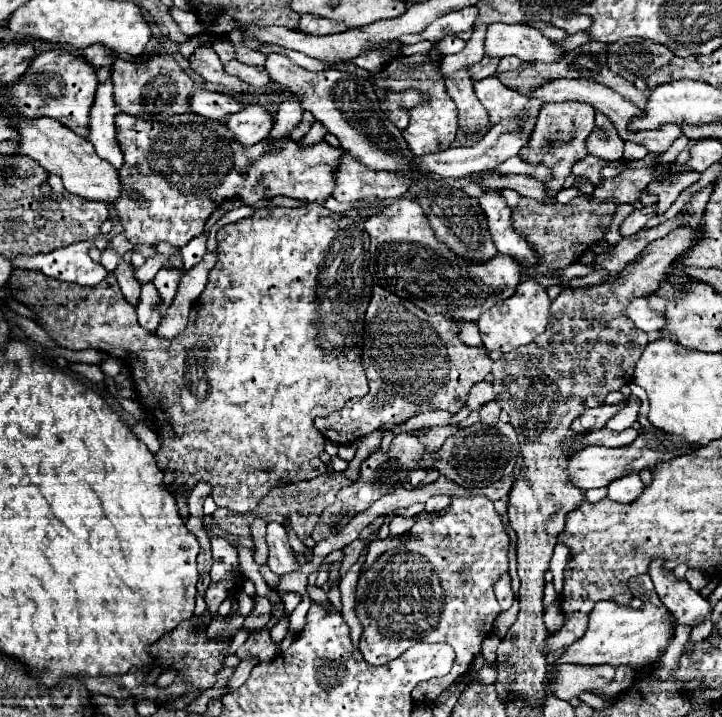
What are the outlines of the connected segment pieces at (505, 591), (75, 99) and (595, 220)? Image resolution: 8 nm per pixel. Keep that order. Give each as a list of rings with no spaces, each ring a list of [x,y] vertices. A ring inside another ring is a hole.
[[[510,574],[500,576],[500,580],[494,584],[494,592],[496,592],[496,598],[498,598],[502,610],[508,610],[514,602],[514,592],[510,588]]]
[[[48,50],[40,52],[28,72],[8,90],[8,98],[14,100],[16,108],[20,108],[20,114],[26,118],[56,118],[64,126],[68,126],[78,136],[88,136],[88,112],[94,102],[94,94],[98,88],[96,80],[96,68],[86,62],[82,52],[64,52],[64,50]]]
[[[592,196],[574,198],[570,204],[544,204],[532,198],[520,198],[518,206],[512,208],[512,226],[532,242],[532,248],[536,248],[536,254],[540,256],[540,274],[548,274],[548,268],[558,270],[578,262],[586,250],[602,240],[614,210],[614,202],[598,202]]]

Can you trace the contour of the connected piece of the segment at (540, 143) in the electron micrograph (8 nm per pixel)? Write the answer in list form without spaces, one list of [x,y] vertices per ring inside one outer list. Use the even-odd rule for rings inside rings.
[[[580,102],[544,104],[544,108],[540,110],[540,116],[538,116],[538,122],[534,126],[532,138],[530,138],[526,150],[520,150],[518,156],[528,164],[544,164],[546,168],[550,168],[554,180],[544,182],[546,194],[550,198],[554,198],[562,190],[562,182],[570,174],[572,164],[588,154],[586,152],[586,138],[594,130],[594,112],[596,110],[590,104],[580,104]],[[544,140],[556,140],[556,148],[552,148],[552,152],[544,152]]]

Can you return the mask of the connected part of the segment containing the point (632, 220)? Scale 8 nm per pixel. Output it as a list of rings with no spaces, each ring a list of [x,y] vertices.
[[[640,208],[632,210],[632,214],[630,214],[622,224],[620,224],[620,234],[622,234],[624,238],[628,238],[628,236],[636,234],[638,230],[642,230],[642,228],[644,228],[646,220],[650,220],[652,216],[656,216],[656,214],[646,214],[646,212],[644,212],[644,210],[640,210]]]

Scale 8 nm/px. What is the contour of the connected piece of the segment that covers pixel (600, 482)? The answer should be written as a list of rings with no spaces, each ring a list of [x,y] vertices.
[[[646,428],[638,434],[638,438],[630,444],[630,446],[624,446],[624,448],[602,448],[602,446],[590,446],[590,448],[584,448],[582,452],[574,454],[570,460],[568,460],[568,474],[570,474],[570,482],[580,488],[582,492],[590,490],[590,488],[602,488],[602,486],[608,486],[612,480],[616,480],[616,476],[624,476],[624,472],[642,472],[644,468],[646,470],[654,470],[658,462],[664,462],[664,460],[672,460],[676,456],[684,456],[696,448],[700,448],[702,444],[690,444],[688,440],[680,438],[680,436],[674,436],[674,434],[668,434],[664,430],[658,430],[658,428]]]

